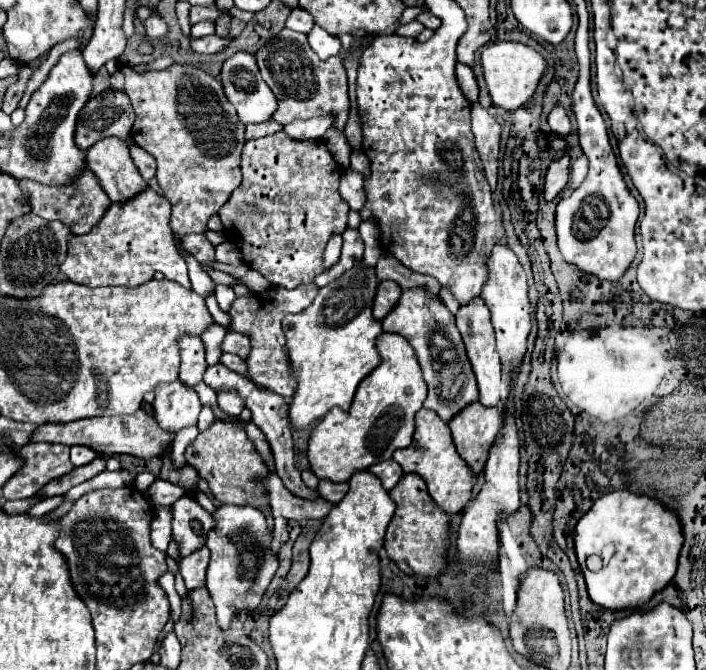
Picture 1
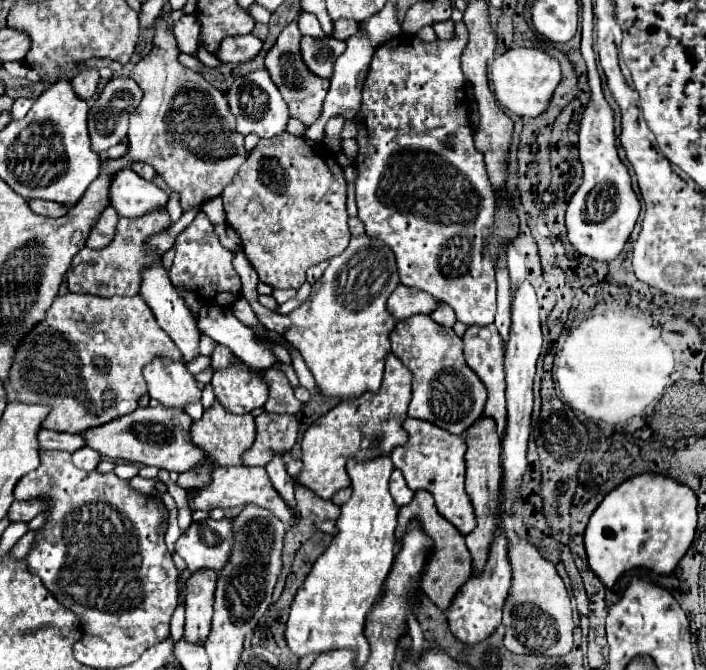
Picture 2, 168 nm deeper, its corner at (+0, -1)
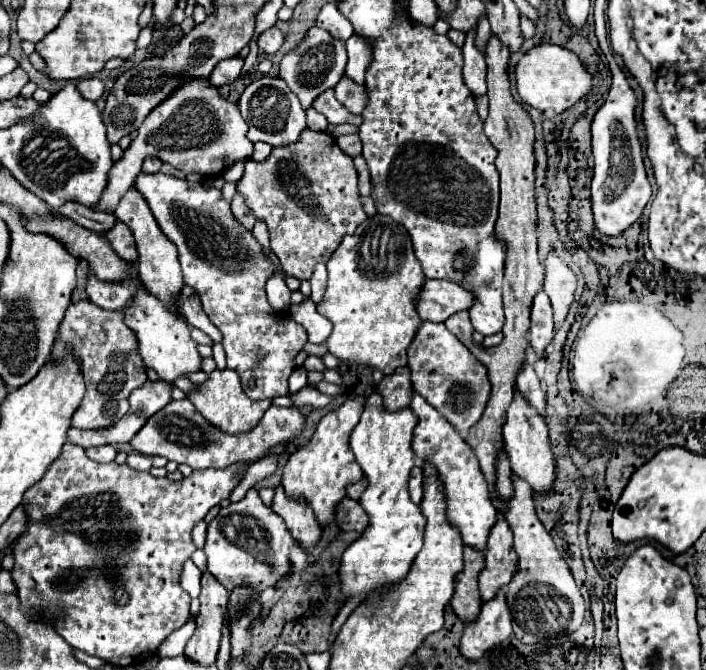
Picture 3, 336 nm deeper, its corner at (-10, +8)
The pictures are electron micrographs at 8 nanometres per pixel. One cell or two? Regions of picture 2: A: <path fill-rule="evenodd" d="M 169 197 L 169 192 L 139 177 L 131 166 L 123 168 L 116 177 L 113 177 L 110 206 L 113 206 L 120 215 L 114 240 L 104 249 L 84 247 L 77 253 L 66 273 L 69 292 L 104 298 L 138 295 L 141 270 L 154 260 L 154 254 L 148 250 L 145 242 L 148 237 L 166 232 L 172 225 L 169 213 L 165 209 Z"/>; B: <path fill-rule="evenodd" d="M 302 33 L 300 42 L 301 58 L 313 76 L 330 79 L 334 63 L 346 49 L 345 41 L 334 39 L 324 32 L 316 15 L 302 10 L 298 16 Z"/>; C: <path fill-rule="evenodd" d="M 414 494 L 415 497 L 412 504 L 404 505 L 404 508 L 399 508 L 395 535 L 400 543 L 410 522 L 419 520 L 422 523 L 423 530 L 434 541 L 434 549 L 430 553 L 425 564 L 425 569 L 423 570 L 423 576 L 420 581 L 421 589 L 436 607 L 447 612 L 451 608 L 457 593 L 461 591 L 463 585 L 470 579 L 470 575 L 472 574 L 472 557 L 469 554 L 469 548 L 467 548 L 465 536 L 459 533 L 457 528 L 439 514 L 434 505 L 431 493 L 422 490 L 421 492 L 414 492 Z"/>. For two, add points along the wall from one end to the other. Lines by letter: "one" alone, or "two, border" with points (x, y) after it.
A: two, border (165, 210), (152, 210), (147, 214), (136, 217), (120, 217)
B: two, border (329, 35), (323, 39), (318, 39), (315, 36), (302, 36)
C: one

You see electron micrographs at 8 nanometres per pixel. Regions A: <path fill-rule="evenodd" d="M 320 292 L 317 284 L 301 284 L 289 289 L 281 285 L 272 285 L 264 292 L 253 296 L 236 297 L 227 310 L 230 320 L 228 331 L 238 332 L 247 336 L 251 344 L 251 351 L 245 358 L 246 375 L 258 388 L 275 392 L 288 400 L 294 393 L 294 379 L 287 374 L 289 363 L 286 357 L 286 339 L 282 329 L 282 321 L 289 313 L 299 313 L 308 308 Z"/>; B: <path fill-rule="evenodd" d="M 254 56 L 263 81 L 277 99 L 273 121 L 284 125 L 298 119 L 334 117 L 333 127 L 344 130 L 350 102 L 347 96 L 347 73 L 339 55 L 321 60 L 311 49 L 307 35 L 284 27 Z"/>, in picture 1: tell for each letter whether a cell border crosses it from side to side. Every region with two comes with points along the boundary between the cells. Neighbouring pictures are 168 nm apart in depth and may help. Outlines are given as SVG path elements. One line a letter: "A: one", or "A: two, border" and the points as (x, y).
A: one
B: one

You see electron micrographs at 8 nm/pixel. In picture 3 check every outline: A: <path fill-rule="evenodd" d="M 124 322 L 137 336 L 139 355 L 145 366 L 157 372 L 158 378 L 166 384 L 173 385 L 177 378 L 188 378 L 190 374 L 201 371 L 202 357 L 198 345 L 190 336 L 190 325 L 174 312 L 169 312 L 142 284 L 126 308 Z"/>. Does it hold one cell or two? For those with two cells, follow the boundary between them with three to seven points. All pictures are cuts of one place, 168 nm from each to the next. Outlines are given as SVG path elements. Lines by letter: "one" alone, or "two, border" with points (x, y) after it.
A: one

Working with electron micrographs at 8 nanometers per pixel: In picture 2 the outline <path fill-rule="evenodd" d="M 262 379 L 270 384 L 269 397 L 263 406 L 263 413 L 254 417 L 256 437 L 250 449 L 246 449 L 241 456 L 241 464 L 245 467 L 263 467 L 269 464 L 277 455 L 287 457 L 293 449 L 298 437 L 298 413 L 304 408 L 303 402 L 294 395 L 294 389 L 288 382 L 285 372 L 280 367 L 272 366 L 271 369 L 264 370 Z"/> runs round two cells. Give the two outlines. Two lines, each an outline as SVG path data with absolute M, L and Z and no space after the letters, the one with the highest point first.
M280 367L264 370L262 379L270 384L269 397L263 406L265 412L297 415L304 408L303 402L294 395L294 389Z
M263 411L254 417L256 437L250 449L241 456L245 467L263 467L277 455L287 457L298 437L298 417Z

